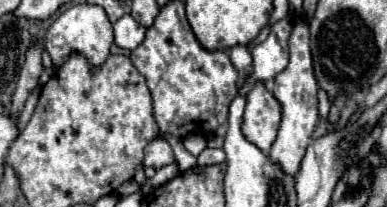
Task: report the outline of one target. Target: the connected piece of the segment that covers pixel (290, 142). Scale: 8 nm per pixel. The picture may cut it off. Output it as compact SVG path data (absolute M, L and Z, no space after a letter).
M296 18L294 30L288 40L290 48L290 62L288 66L274 78L274 96L282 104L282 122L278 130L278 138L270 148L270 160L274 164L282 164L282 172L290 172L290 176L296 176L300 172L300 162L304 158L304 152L312 140L312 132L318 124L318 82L314 80L314 68L312 68L312 54L310 54L310 32L308 24L302 18Z

